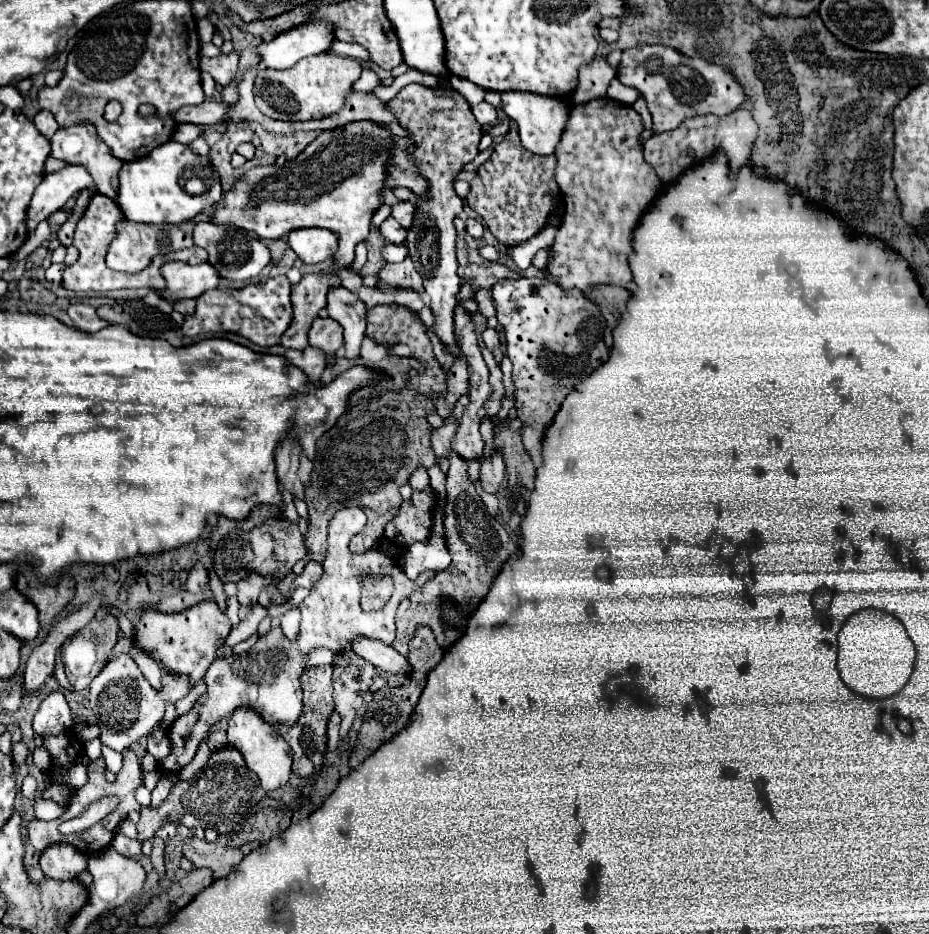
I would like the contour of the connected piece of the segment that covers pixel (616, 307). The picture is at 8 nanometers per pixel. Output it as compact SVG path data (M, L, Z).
M600 284L596 288L586 288L584 296L588 300L592 300L594 304L600 304L602 316L610 322L610 326L614 326L620 318L620 314L624 312L626 300L628 300L628 292L618 288L618 286L610 286L610 284Z

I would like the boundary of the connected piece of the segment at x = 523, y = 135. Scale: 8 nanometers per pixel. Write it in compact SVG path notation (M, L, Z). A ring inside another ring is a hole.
M504 92L502 110L518 124L520 140L526 150L540 156L554 154L554 148L560 140L560 132L564 130L564 124L568 120L568 106L562 100L550 96L528 96L524 92Z

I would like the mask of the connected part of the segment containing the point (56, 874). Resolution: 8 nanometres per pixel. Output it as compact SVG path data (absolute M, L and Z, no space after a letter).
M52 844L40 854L40 868L44 876L54 880L70 880L84 872L88 858L72 844Z

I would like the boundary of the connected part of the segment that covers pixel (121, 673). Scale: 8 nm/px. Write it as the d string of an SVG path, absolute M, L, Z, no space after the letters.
M126 654L114 656L102 668L102 672L90 682L88 702L90 702L92 712L96 714L98 726L102 730L100 742L116 752L130 748L130 744L138 742L140 738L146 738L148 734L152 734L156 730L158 722L164 716L164 702L168 702L170 698L172 698L172 702L176 702L192 690L188 680L184 680L180 676L168 676L166 672L162 672L162 684L164 684L164 690L156 692L148 684L146 678L130 678L130 666L126 666Z

